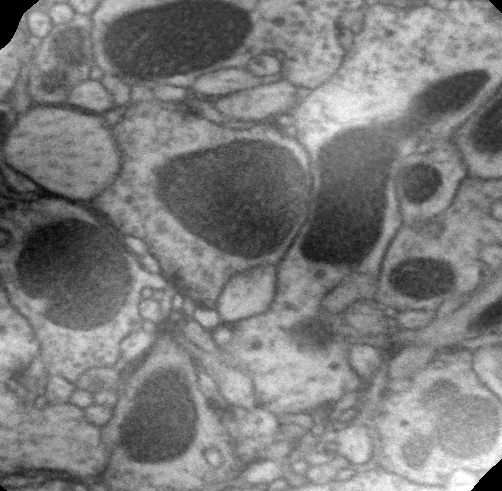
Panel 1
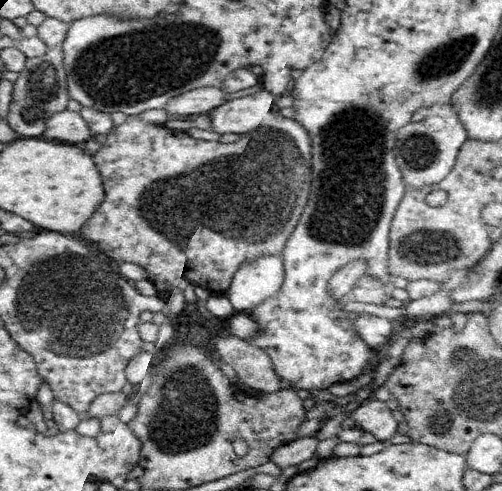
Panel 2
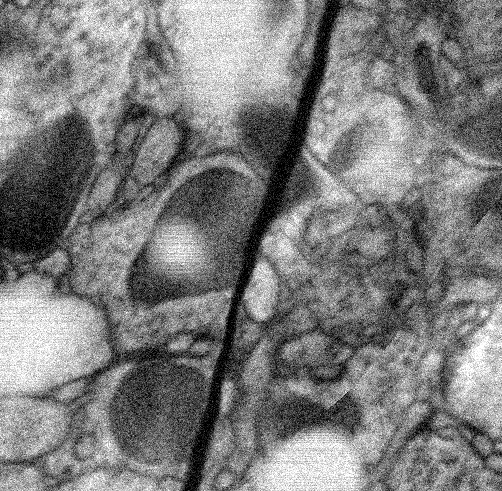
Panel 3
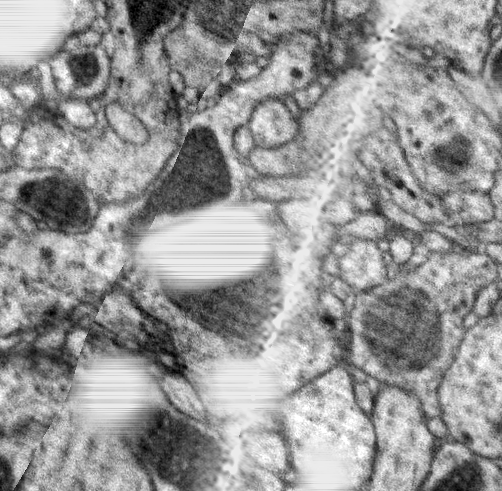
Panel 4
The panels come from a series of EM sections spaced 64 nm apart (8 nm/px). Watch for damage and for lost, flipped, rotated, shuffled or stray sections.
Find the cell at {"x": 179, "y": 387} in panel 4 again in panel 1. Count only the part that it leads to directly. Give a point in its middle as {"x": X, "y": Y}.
{"x": 223, "y": 81}

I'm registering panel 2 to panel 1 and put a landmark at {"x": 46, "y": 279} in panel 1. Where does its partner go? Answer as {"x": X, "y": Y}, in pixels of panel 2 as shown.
{"x": 44, "y": 313}

